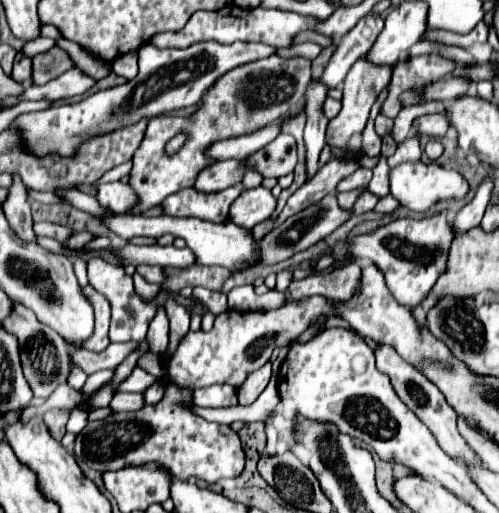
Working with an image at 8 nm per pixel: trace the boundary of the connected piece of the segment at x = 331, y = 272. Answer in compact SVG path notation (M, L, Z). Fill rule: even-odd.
M347 263L343 267L333 267L321 271L321 275L311 275L301 281L291 281L289 297L303 299L311 295L323 295L327 299L347 301L361 279L361 267L357 263Z

